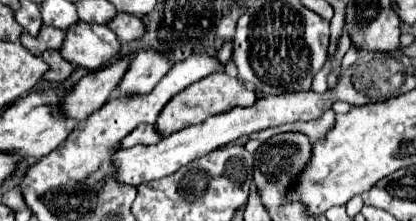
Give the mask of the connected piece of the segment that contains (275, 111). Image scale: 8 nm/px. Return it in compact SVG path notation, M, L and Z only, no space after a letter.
M349 69L343 75L339 75L335 87L327 89L325 93L297 91L297 93L283 93L283 95L263 95L251 107L233 107L231 111L209 117L201 125L191 125L191 127L185 127L173 135L167 135L165 139L161 139L155 145L137 145L131 149L119 149L115 155L115 165L119 171L117 179L121 179L123 183L133 183L133 185L139 185L143 181L161 179L165 175L175 173L179 167L191 163L193 159L203 157L209 151L219 149L227 143L233 143L241 135L251 135L251 133L257 133L257 131L269 129L269 127L281 127L287 123L319 119L327 109L331 109L331 105L335 101L347 101L349 105L373 103L375 101L373 97L365 97L365 95L359 97L359 91L353 87L351 79L353 77L351 77L351 69Z

